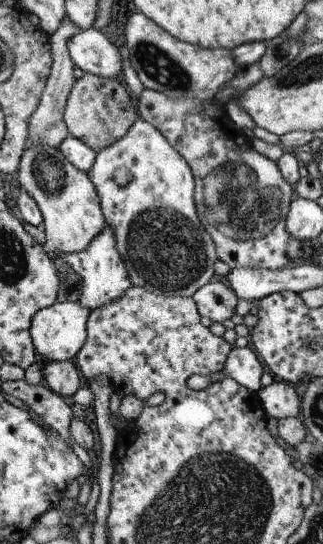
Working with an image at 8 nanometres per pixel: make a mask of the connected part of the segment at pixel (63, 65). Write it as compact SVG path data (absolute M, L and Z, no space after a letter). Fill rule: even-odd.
M64 19L59 25L59 29L48 37L49 53L51 55L51 68L49 69L49 75L45 81L43 91L39 97L39 103L37 108L28 120L28 144L47 145L47 147L58 148L61 141L68 135L65 123L63 122L63 113L65 108L65 101L71 85L73 85L73 68L74 63L67 53L67 41L73 33L79 33L79 27L75 27L69 19Z

